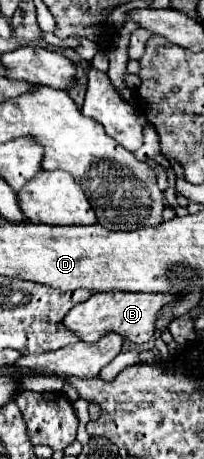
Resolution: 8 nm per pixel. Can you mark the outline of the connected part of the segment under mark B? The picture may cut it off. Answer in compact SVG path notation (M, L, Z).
M98 292L90 300L76 304L66 316L64 326L74 332L84 342L96 342L106 332L120 332L134 344L146 344L154 336L154 322L164 304L174 302L174 296L166 294L148 294L148 292Z

